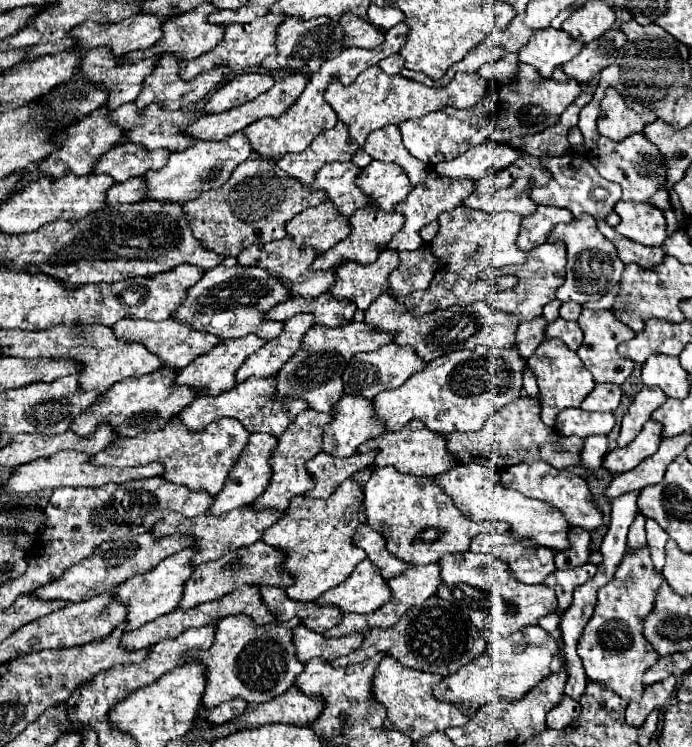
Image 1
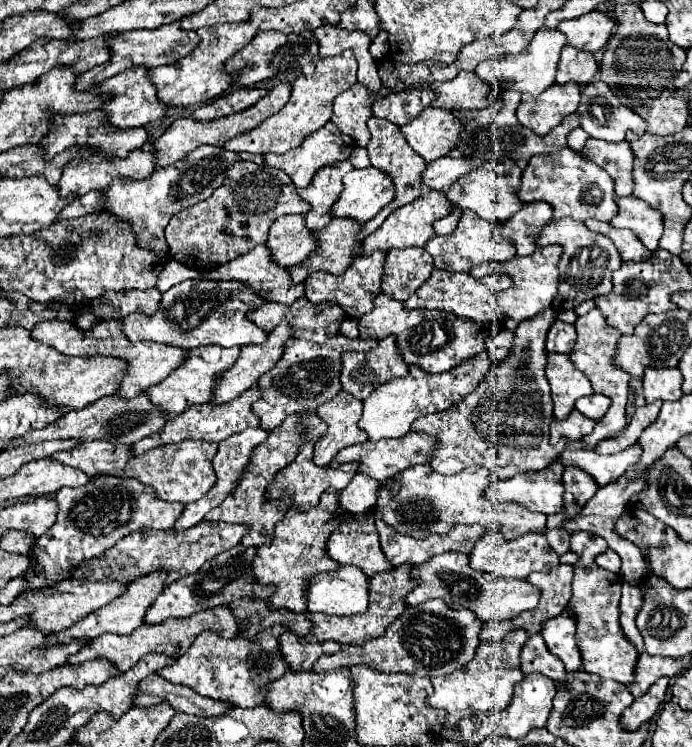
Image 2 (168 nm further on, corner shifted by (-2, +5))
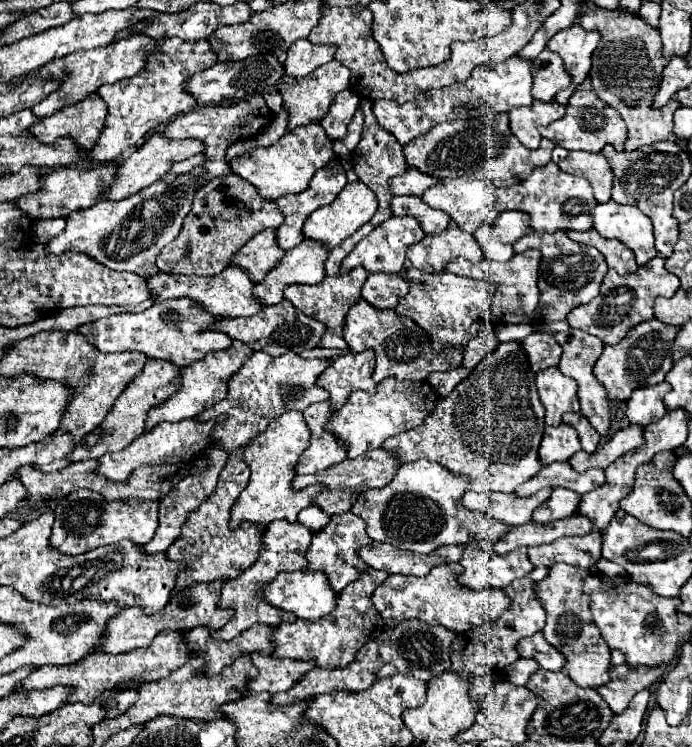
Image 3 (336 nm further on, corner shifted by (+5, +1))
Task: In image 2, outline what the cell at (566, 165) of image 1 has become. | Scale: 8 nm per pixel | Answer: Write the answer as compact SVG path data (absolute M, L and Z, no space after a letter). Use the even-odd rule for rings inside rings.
M563 148L559 152L547 156L533 156L521 176L521 186L517 190L519 200L529 202L547 202L553 208L553 218L569 216L573 220L585 222L587 218L595 218L601 222L611 222L617 212L613 180L603 172L603 168L585 160L579 152ZM599 188L601 196L593 196L591 190Z

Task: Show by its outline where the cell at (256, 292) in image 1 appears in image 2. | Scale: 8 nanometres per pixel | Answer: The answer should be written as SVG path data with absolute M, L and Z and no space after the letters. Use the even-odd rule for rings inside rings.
M185 280L161 296L159 312L153 316L131 314L121 318L123 334L131 342L149 340L161 342L175 348L191 350L207 344L217 344L221 348L261 344L267 340L267 332L255 326L245 314L257 310L265 300L253 294L243 282L203 282L203 280Z

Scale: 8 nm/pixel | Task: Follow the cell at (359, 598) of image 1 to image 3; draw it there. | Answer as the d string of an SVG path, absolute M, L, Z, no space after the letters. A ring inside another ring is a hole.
M296 570L296 572L280 572L266 588L264 588L264 598L282 610L294 612L298 618L304 620L320 620L324 616L328 616L330 612L334 612L336 608L336 600L338 594L334 592L332 584L328 582L328 576L324 572L316 572L316 570Z

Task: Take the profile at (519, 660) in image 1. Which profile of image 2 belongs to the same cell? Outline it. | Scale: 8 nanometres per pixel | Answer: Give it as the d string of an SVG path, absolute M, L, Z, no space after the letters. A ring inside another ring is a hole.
M517 630L511 636L507 636L507 640L503 644L483 642L483 644L479 644L473 660L467 662L463 668L451 672L447 676L441 676L441 678L431 678L435 692L425 700L425 704L429 708L441 708L447 712L443 728L455 730L455 726L461 718L473 716L477 712L489 712L493 706L507 708L507 704L513 698L515 684L523 680L523 672L519 666L519 654L525 644L525 638L527 638L527 634Z

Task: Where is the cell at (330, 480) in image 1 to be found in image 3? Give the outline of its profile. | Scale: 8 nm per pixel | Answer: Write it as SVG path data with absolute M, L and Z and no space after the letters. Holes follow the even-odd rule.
M296 410L284 412L280 418L272 420L268 430L260 434L256 440L252 440L250 446L244 448L244 458L246 464L250 466L250 484L248 488L240 494L236 504L232 506L232 518L230 518L230 528L240 526L242 522L256 522L258 526L268 526L272 520L288 520L294 522L300 510L308 508L314 504L316 496L324 492L324 484L310 484L302 490L292 488L292 480L296 476L296 462L300 454L309 445L310 428L304 420L304 416Z

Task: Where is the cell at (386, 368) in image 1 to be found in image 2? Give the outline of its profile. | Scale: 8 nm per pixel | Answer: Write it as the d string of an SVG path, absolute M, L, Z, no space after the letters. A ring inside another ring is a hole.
M383 338L369 352L343 352L341 388L357 400L365 400L379 384L407 376L409 366L395 348L395 340Z

